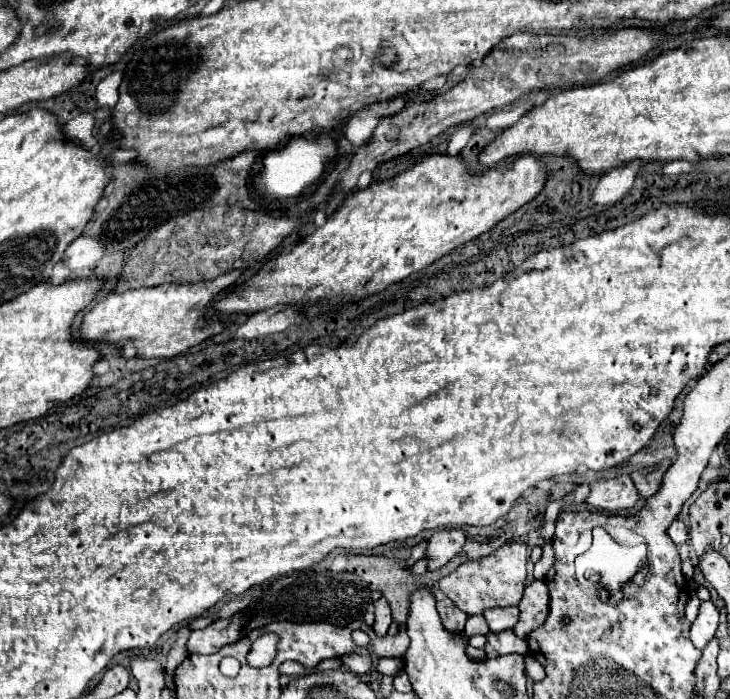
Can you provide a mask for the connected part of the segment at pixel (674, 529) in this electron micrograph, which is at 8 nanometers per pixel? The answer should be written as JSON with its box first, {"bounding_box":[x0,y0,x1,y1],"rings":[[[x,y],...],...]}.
{"bounding_box":[668,519,688,545],"rings":[[[676,519],[672,525],[670,525],[670,529],[668,529],[668,535],[670,535],[670,539],[674,541],[674,545],[682,545],[682,543],[688,543],[688,529],[686,529],[686,525],[680,521],[680,519]]]}

